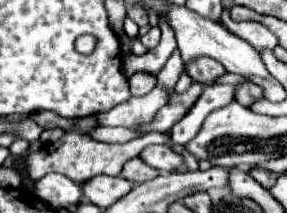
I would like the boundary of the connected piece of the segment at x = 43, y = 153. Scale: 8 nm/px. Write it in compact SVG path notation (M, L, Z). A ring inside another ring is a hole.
M170 132L148 133L140 139L134 139L134 141L124 143L124 145L110 145L110 143L96 141L84 133L64 133L60 141L46 143L40 147L40 151L32 153L26 159L26 165L28 165L26 171L28 171L28 177L34 181L42 179L48 173L60 173L60 175L64 175L64 177L68 177L80 185L80 183L88 181L88 175L92 175L92 177L96 177L96 175L118 175L126 161L138 157L138 153L142 153L142 149L146 149L152 143L164 143L170 134Z

